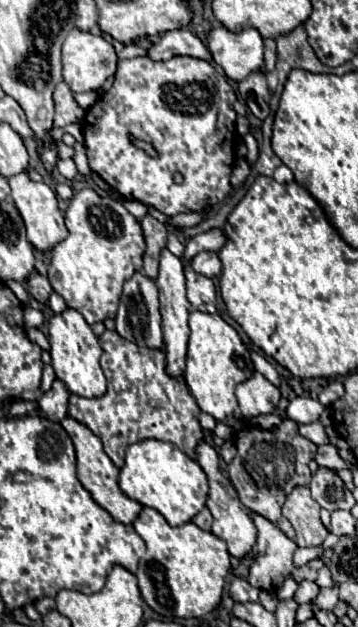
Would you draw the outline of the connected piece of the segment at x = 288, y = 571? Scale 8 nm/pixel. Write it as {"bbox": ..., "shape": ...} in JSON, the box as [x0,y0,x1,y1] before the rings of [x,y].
{"bbox":[248,515,326,591],"shape":[[[254,515],[254,525],[258,527],[258,541],[256,541],[258,557],[252,563],[252,567],[250,567],[248,583],[254,585],[256,589],[276,591],[276,589],[282,587],[286,577],[292,577],[296,583],[300,583],[300,581],[314,581],[316,575],[318,575],[318,569],[322,569],[326,565],[322,559],[314,559],[308,565],[304,565],[304,567],[296,567],[292,557],[294,557],[294,551],[298,549],[298,545],[292,539],[288,539],[276,525],[272,525],[268,519],[264,519],[260,515]]]}

